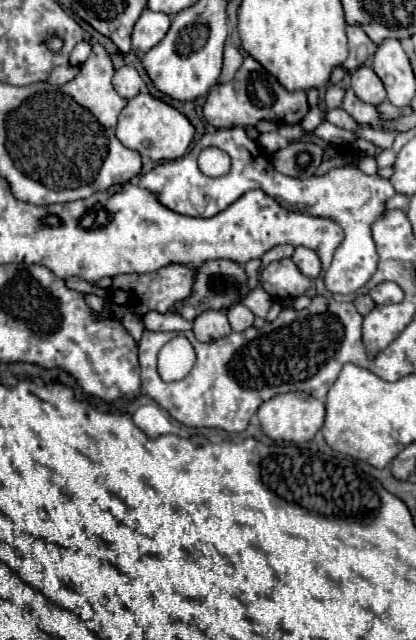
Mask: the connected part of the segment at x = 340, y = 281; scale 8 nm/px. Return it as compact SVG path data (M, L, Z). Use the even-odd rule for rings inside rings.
M242 127L216 129L214 133L206 133L184 157L162 163L152 171L138 177L138 185L152 191L162 205L168 209L188 215L188 217L214 217L240 199L250 189L262 189L282 205L290 209L298 209L312 217L324 217L338 223L344 229L344 241L334 253L334 261L324 275L326 289L332 293L356 293L364 287L376 271L378 255L376 245L370 237L370 225L382 217L384 203L394 195L394 187L388 179L380 179L376 175L366 175L356 167L340 167L330 169L326 175L314 175L310 179L294 179L278 173L270 161L270 157L252 141ZM206 147L220 147L230 155L232 169L222 177L206 177L198 169L198 153Z

